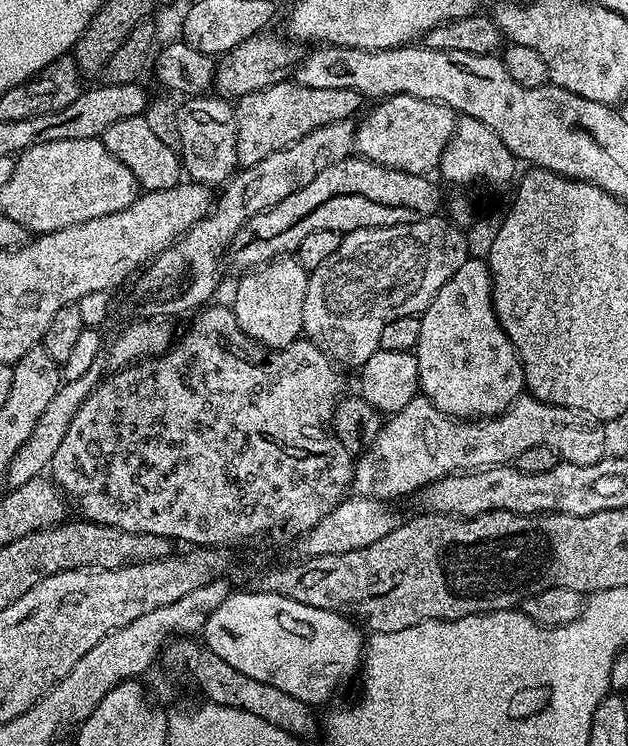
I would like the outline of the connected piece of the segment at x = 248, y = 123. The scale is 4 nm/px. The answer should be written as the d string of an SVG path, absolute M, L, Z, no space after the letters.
M291 79L241 96L235 105L238 129L236 163L240 166L257 164L262 158L270 158L270 154L306 138L306 134L330 126L330 122L353 119L361 111L360 104L362 98L354 90L314 90Z

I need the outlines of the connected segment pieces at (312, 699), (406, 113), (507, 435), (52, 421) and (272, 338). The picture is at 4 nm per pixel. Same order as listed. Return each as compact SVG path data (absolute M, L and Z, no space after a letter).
M251 590L233 591L228 595L226 602L210 614L202 640L215 656L222 658L222 662L234 666L234 670L313 706L326 703L343 680L357 675L366 647L365 633L342 614L318 610L318 606L306 606L302 602L294 602L294 598L282 598L282 594Z
M389 96L373 104L376 105L368 113L365 111L356 125L355 155L361 160L369 160L383 168L402 170L415 176L428 176L432 172L435 173L440 166L442 150L446 150L446 142L450 142L454 134L457 113L442 102L423 100L413 96Z
M417 394L413 400L406 402L406 406L402 406L402 410L391 413L381 423L380 433L374 438L374 442L359 453L352 470L351 491L357 496L369 496L371 500L392 502L395 501L395 496L419 493L427 484L444 476L511 465L518 458L518 454L522 454L522 450L527 450L529 446L550 446L550 450L554 450L563 463L590 466L604 459L609 451L608 436L604 433L604 428L601 421L582 410L547 404L531 394L521 395L501 416L483 418L447 416L445 412L434 407L423 394Z
M98 362L94 366L90 366L90 370L86 370L86 374L82 374L82 378L64 380L61 383L54 398L47 404L42 418L38 418L34 430L30 430L30 438L26 438L26 442L22 442L22 450L18 450L18 454L14 454L14 458L10 462L6 481L9 489L22 486L22 482L30 482L30 478L43 476L49 471L54 454L58 454L58 445L62 442L62 438L66 438L66 430L70 426L70 422L74 422L74 414L100 383L105 370L105 365Z
M285 254L269 264L245 271L236 284L230 307L240 331L266 348L285 348L301 339L304 323L302 306L306 302L308 273L291 255Z

